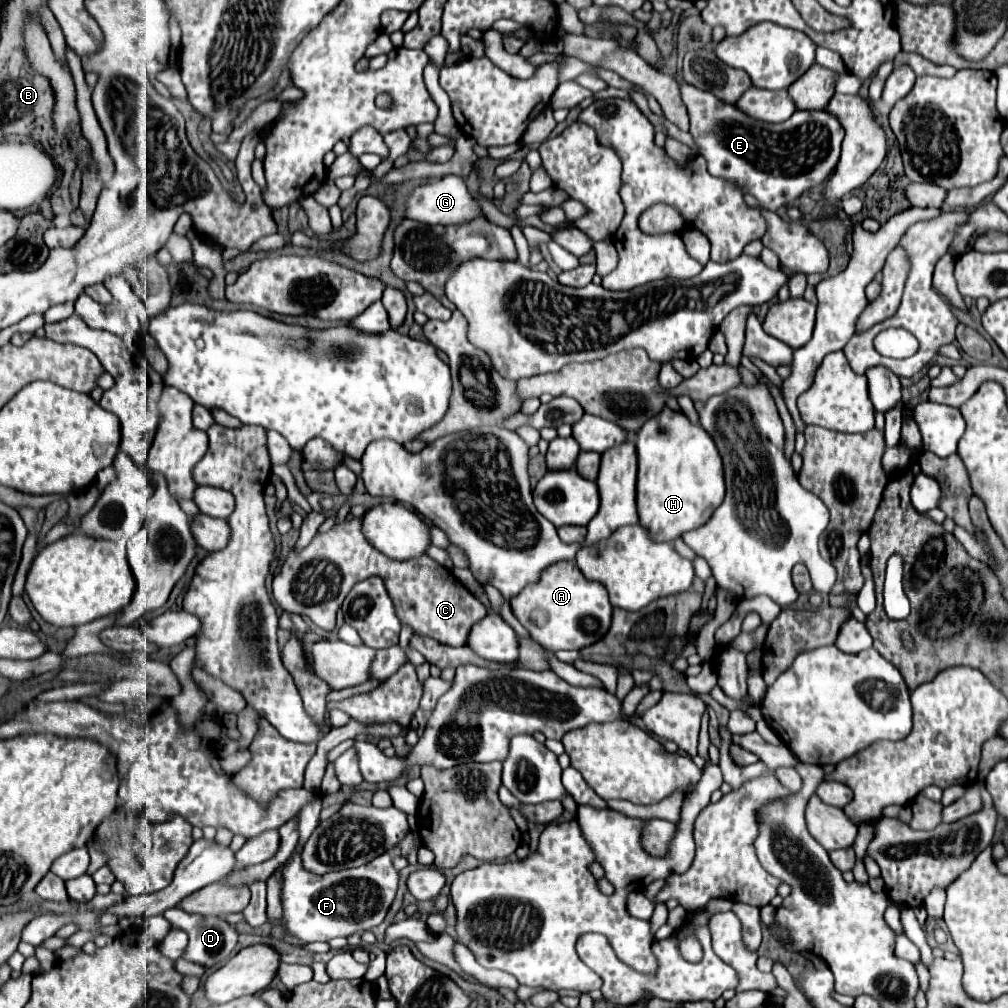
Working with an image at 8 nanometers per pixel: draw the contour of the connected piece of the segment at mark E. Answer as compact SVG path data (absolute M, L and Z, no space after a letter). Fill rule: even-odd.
M687 83L681 85L681 95L689 109L691 135L695 137L701 155L707 159L709 173L713 177L721 177L737 185L743 195L753 195L759 201L759 205L767 211L777 211L779 207L785 207L787 203L797 199L801 193L825 183L839 163L841 141L845 131L841 129L841 123L833 119L827 111L795 111L787 121L775 125L755 121L745 113L737 111L733 105L725 105L711 93L699 91Z

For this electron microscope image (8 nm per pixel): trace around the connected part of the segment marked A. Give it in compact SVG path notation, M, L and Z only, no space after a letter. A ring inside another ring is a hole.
M559 561L549 565L537 583L529 583L517 597L509 599L513 615L529 631L535 641L541 641L549 651L583 649L609 631L611 603L601 583L583 577L575 561Z

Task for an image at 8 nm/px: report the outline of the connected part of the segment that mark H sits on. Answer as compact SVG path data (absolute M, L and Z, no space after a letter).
M665 407L657 417L649 419L641 431L637 433L637 457L639 457L639 473L637 473L637 515L639 525L649 531L653 541L675 541L685 531L703 525L717 505L721 505L725 497L725 481L723 481L723 463L713 445L713 439L701 429L701 425L691 425L683 413L675 413Z

